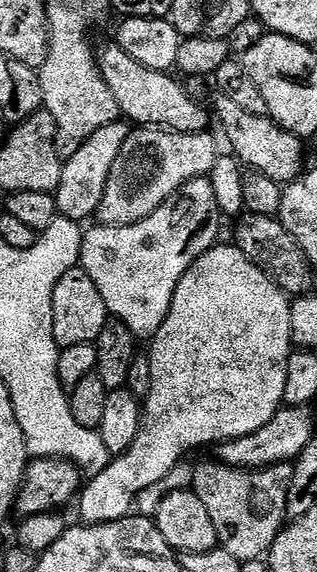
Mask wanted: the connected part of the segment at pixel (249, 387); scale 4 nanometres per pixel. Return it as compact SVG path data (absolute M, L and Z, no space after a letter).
M216 244L211 249L204 252L185 272L181 284L177 284L177 292L173 296L173 304L169 308L169 316L165 316L165 324L161 324L159 331L155 333L153 341L150 343L149 357L151 359L151 371L153 372L153 388L149 396L145 399L143 406L143 427L137 432L137 440L133 440L131 447L125 453L112 457L111 465L105 468L105 472L98 474L96 478L90 479L82 487L77 499L79 514L84 523L89 526L97 524L109 524L122 518L128 517L136 509L139 494L145 492L145 488L150 488L152 484L157 484L169 476L169 472L178 462L184 461L188 457L190 450L199 450L202 446L214 447L221 442L228 442L241 436L249 436L249 432L257 432L269 420L275 418L275 414L284 405L285 396L285 372L287 371L287 361L293 353L293 343L291 341L291 329L289 328L289 312L291 302L288 295L280 290L277 283L272 278L265 276L261 268L257 268L252 262L247 261L247 257L240 252L238 246L234 244Z

